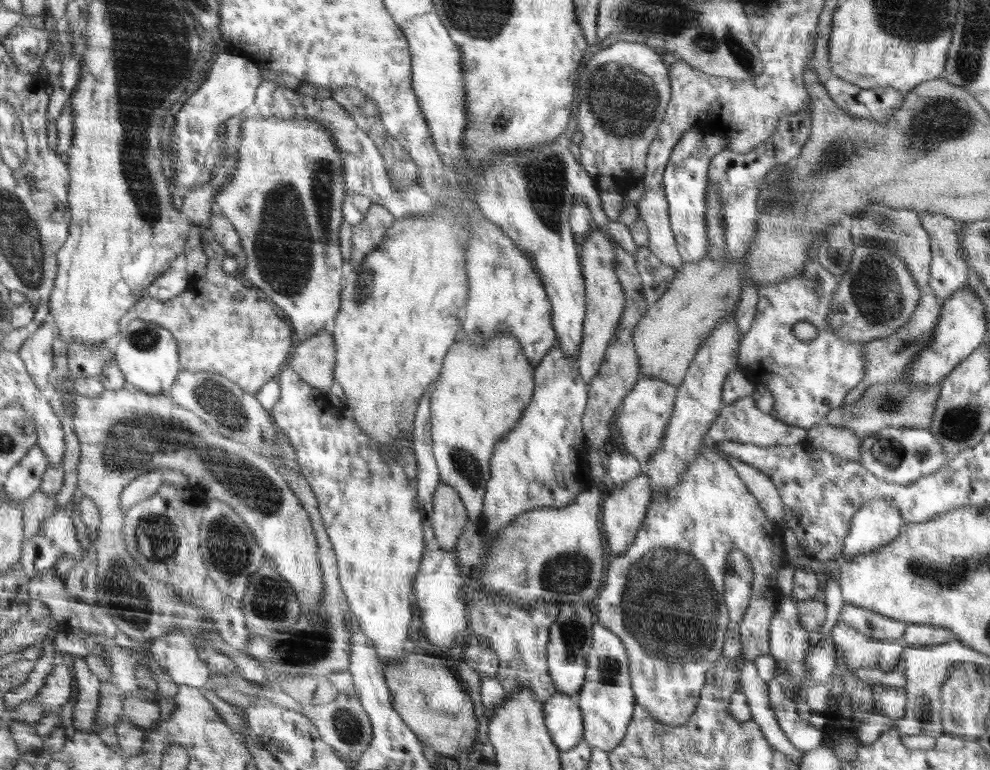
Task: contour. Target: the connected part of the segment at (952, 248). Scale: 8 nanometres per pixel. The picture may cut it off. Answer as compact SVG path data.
M926 210L926 213L917 214L921 226L930 236L931 243L931 265L930 282L926 287L928 293L934 293L940 300L947 301L954 292L966 285L970 274L969 266L965 261L964 247L962 247L962 232L967 222L956 222L948 219L944 214Z

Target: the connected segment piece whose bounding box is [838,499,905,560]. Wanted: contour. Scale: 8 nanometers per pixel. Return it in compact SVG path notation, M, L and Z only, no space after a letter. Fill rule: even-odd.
M870 500L861 509L853 514L851 527L843 542L843 549L838 557L850 560L855 554L866 554L892 542L905 528L900 511L891 500Z

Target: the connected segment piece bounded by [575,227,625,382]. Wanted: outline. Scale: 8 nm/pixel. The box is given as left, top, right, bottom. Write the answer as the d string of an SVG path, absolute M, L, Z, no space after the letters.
M599 227L594 228L592 238L584 242L582 255L584 279L587 280L587 320L583 322L583 342L575 359L583 380L590 382L599 373L606 349L618 328L625 307L625 292L614 272L616 254Z

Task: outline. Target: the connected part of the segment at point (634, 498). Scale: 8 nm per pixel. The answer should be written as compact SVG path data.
M641 472L636 478L626 482L624 487L616 489L612 495L605 499L603 529L607 533L607 541L611 549L609 558L619 556L619 554L626 552L634 544L635 537L647 516L648 506L654 500L652 496L650 477Z

